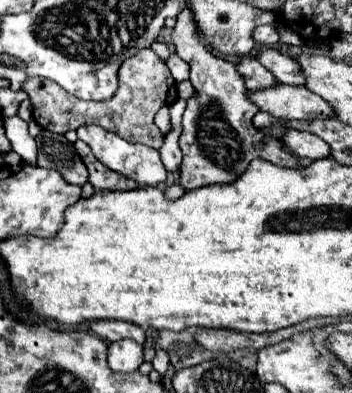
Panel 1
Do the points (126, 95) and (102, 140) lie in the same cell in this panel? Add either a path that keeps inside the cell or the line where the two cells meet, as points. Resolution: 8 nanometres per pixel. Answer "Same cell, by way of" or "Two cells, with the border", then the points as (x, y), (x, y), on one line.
Two cells, with the border (76, 130), (82, 125), (96, 124), (112, 133), (116, 133), (116, 135), (119, 135), (126, 141), (141, 143), (158, 150)

